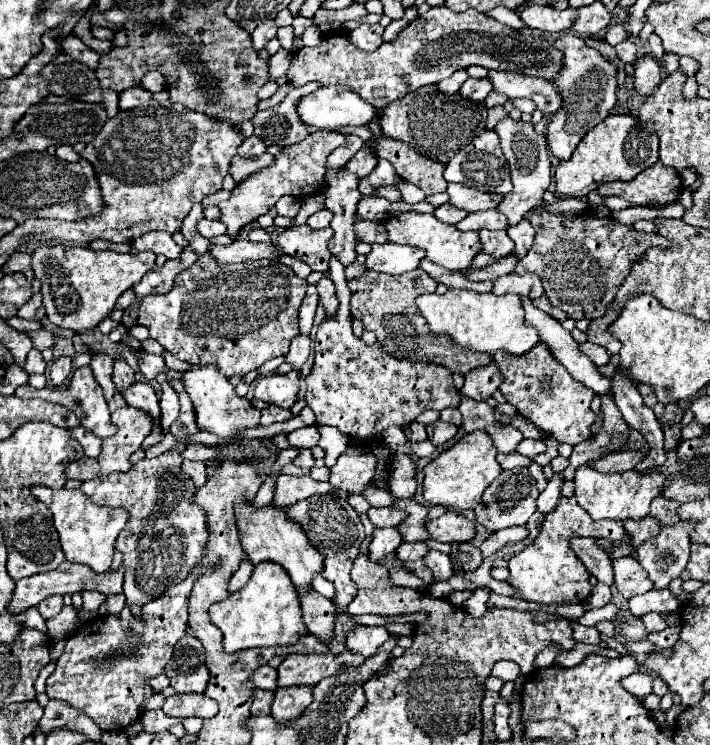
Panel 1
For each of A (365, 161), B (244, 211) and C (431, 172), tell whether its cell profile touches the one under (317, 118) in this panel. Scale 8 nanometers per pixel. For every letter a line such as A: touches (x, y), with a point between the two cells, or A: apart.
A: apart
B: touches (325, 129)
C: touches (353, 126)

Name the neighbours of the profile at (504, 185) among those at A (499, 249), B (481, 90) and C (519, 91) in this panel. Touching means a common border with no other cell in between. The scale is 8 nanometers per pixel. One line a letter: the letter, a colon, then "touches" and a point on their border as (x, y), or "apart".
A: apart
B: apart
C: apart

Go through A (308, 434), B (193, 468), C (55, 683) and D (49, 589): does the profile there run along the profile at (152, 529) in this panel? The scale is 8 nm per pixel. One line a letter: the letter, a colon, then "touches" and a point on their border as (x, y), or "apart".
A: apart
B: touches (190, 477)
C: touches (157, 597)
D: touches (123, 577)

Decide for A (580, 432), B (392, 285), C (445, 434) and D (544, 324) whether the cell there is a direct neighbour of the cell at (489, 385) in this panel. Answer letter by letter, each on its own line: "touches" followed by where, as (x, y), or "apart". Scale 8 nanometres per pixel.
A: touches (500, 373)
B: touches (478, 367)
C: apart
D: apart

